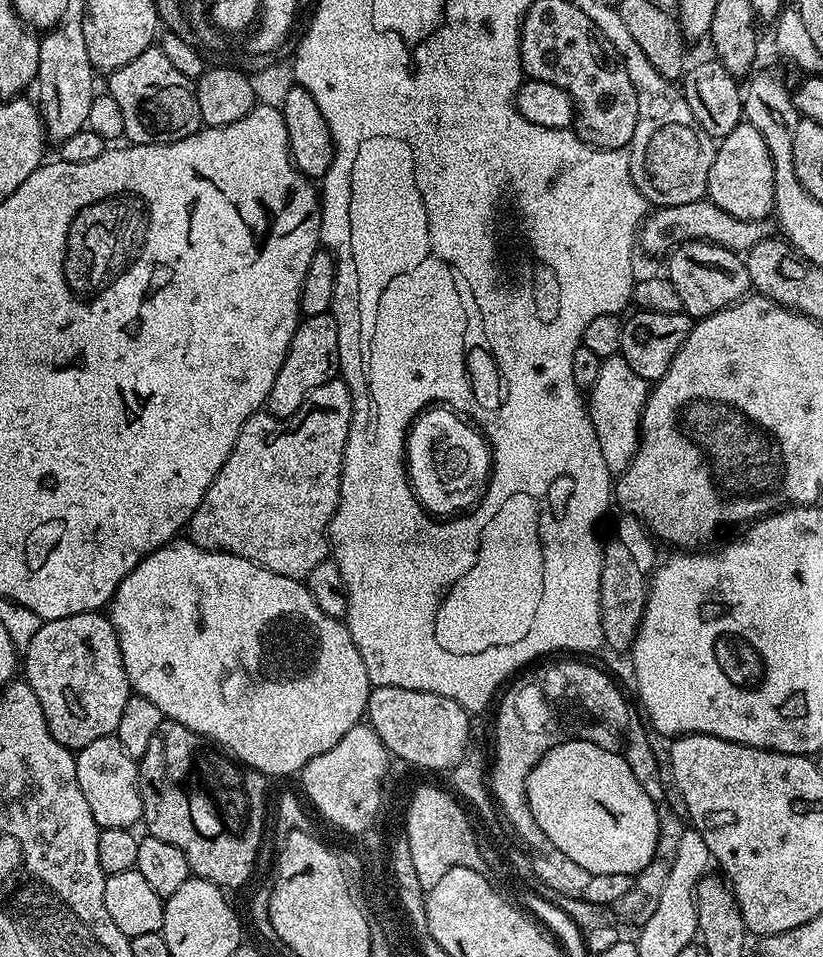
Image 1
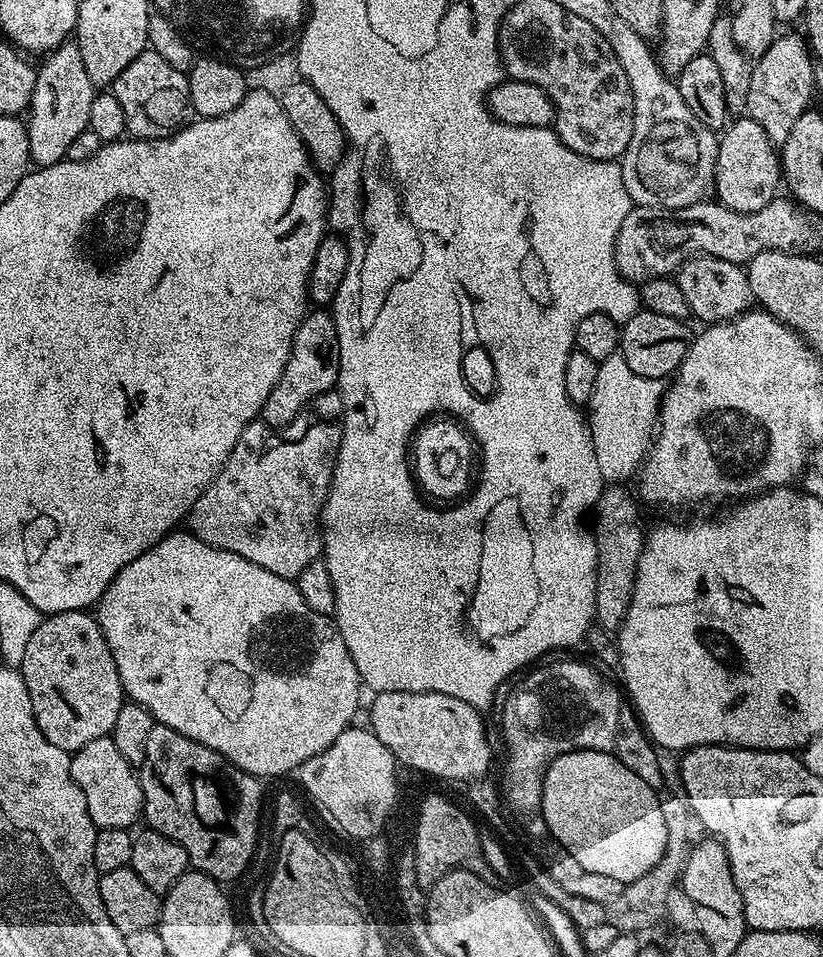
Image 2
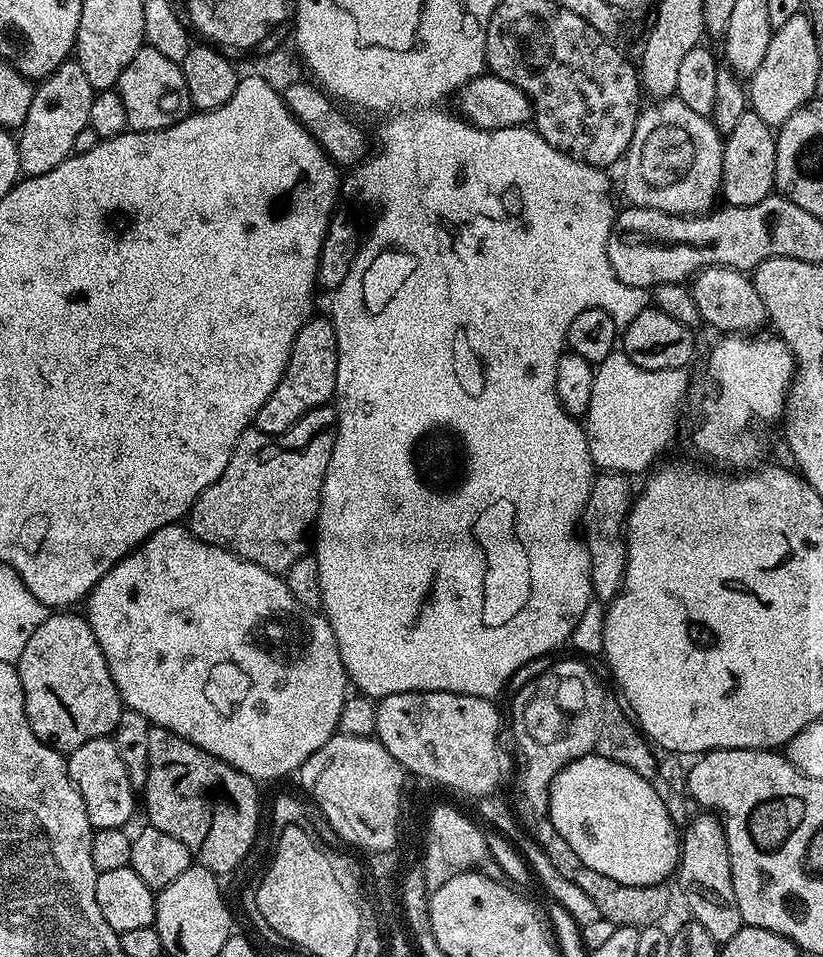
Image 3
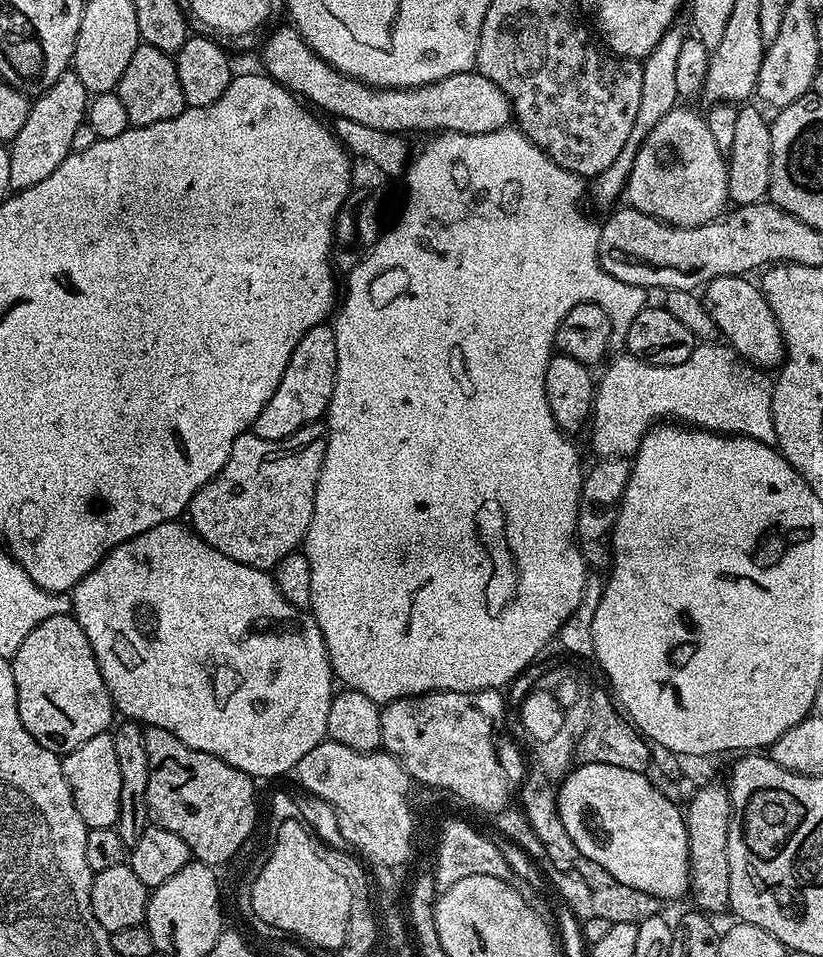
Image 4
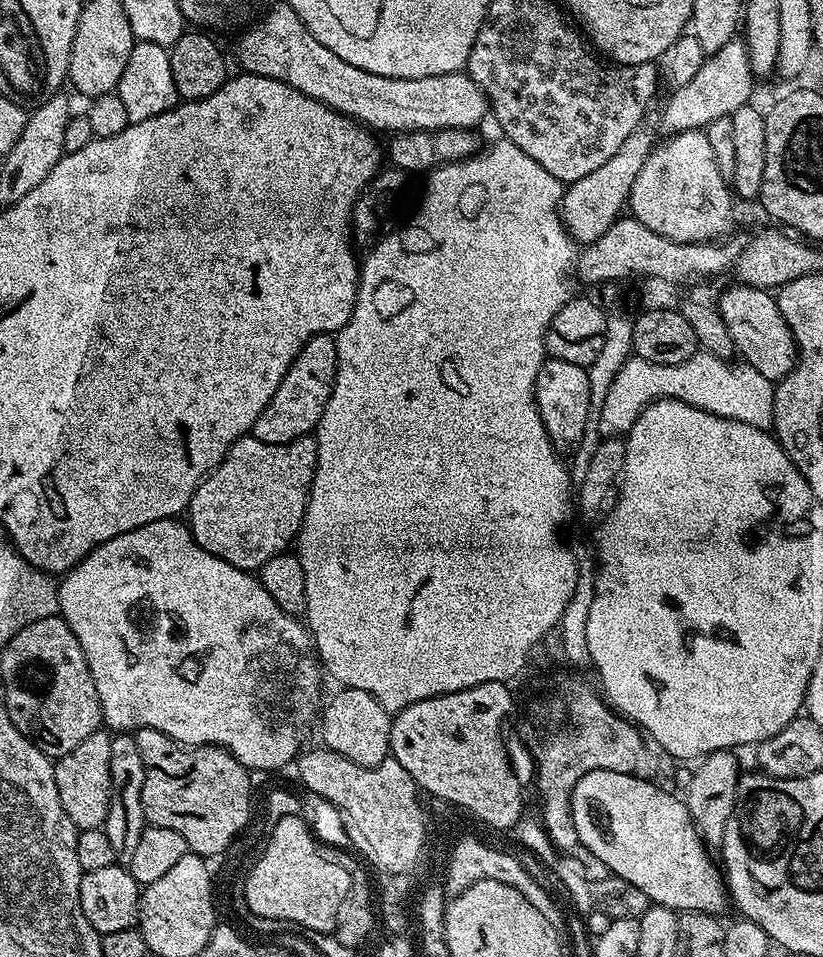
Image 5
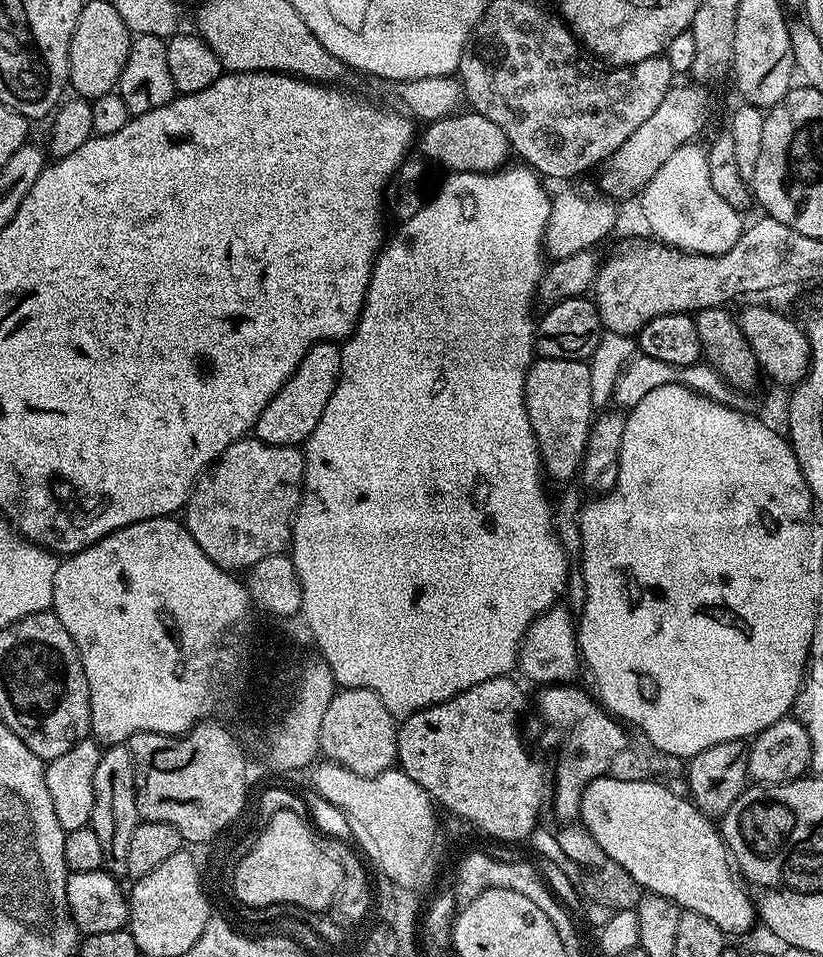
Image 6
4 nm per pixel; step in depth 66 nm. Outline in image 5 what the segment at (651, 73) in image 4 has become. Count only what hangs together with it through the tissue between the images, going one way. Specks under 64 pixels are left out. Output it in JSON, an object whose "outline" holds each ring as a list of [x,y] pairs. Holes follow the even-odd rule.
{"outline":[[[650,110],[642,118],[640,125],[632,131],[630,138],[622,142],[618,154],[610,158],[610,162],[598,166],[598,170],[586,174],[586,178],[578,178],[578,182],[567,185],[560,201],[560,217],[568,235],[581,245],[592,244],[602,236],[621,217],[621,210],[627,205],[628,196],[634,186],[634,178],[642,170],[646,158],[656,144],[656,128],[661,127],[660,112]]]}

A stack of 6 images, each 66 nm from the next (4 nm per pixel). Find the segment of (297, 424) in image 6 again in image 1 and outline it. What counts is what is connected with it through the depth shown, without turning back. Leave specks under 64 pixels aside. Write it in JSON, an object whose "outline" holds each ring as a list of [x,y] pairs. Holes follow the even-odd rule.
{"outline":[[[331,311],[317,316],[304,316],[290,342],[286,362],[282,362],[278,378],[274,378],[274,386],[268,395],[267,411],[280,420],[296,415],[310,390],[318,390],[318,386],[337,379],[339,372],[338,322],[333,318]]]}

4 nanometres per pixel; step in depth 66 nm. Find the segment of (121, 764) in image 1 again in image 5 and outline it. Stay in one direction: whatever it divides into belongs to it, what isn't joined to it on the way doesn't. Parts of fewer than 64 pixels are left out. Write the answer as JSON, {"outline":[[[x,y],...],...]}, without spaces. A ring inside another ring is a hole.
{"outline":[[[101,730],[90,734],[79,746],[74,746],[70,754],[59,757],[54,764],[54,782],[58,782],[58,796],[62,798],[62,808],[70,814],[70,822],[78,830],[85,828],[103,828],[104,819],[110,810],[112,787],[110,786],[110,742],[112,736],[107,731]]]}

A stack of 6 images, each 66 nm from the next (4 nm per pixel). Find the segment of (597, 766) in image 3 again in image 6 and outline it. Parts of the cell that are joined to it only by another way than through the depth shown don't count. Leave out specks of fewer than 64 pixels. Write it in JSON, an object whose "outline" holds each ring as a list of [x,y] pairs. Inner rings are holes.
{"outline":[[[605,774],[597,777],[596,780],[590,781],[586,786],[585,792],[582,794],[581,808],[579,819],[587,828],[589,834],[598,842],[598,846],[605,851],[609,861],[616,861],[618,866],[622,866],[622,870],[626,870],[630,877],[638,884],[644,892],[653,892],[662,898],[670,898],[675,904],[685,912],[697,912],[706,918],[710,918],[710,922],[714,922],[714,926],[718,926],[724,933],[732,934],[732,932],[748,932],[752,928],[752,923],[757,923],[756,906],[752,902],[752,897],[746,891],[745,885],[738,879],[737,873],[734,871],[733,861],[730,859],[728,845],[725,844],[724,838],[719,827],[714,825],[713,817],[707,816],[705,812],[700,812],[691,799],[685,798],[681,793],[672,791],[667,783],[660,784],[655,779],[642,781],[620,781],[616,780],[611,774]]]}

